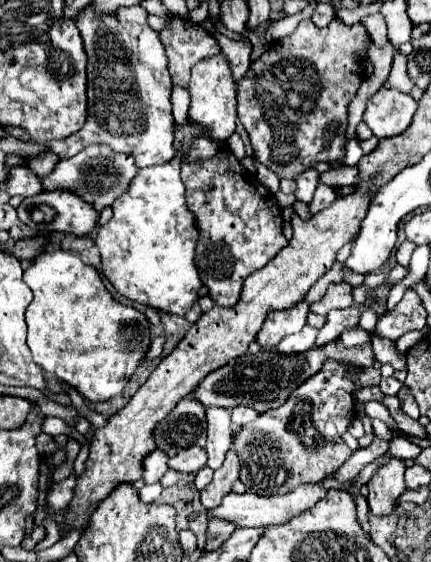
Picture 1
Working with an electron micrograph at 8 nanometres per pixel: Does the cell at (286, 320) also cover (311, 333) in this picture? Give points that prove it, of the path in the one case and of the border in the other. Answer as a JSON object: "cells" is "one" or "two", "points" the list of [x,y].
{"cells":"two","points":[[276,349],[286,337],[297,334],[307,323]]}

